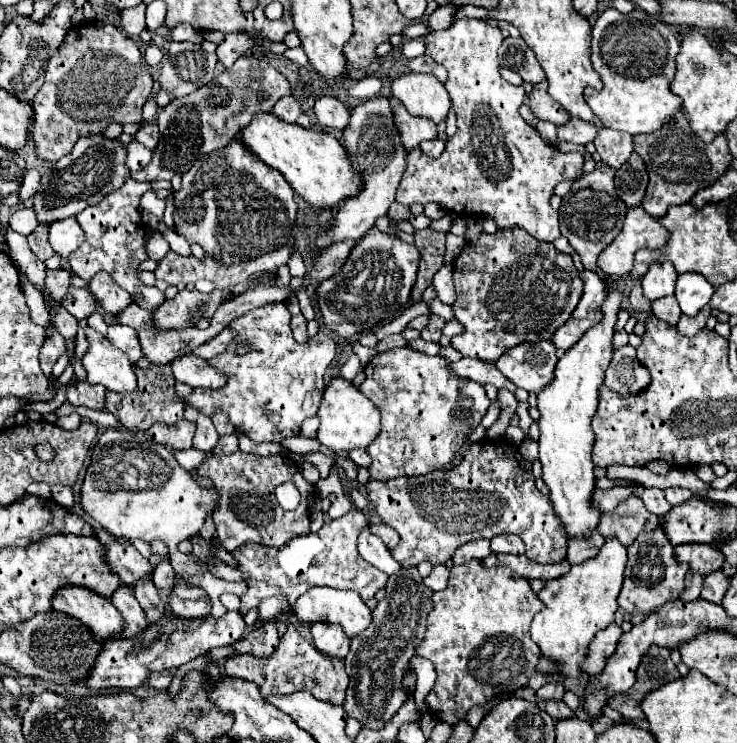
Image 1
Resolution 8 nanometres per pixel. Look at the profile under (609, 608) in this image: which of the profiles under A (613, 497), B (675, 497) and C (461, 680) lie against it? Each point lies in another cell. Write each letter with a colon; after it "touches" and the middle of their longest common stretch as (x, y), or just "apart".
A: apart
B: apart
C: touches (531, 623)

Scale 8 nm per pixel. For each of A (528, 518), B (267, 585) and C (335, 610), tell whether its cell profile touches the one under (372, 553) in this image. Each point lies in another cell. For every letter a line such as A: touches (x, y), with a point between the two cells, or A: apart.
A: touches (394, 558)
B: touches (361, 556)
C: apart

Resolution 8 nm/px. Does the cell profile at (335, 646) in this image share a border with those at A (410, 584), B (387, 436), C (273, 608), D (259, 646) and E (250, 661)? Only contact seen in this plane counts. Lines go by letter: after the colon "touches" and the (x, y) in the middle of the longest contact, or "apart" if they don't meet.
A: touches (348, 650)
B: apart
C: apart
D: apart
E: touches (319, 649)

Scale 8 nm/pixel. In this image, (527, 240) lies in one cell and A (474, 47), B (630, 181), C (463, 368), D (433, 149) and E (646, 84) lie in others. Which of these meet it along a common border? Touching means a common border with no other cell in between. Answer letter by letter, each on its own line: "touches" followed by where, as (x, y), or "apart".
A: touches (527, 232)
B: apart
C: touches (479, 359)
D: apart
E: apart

